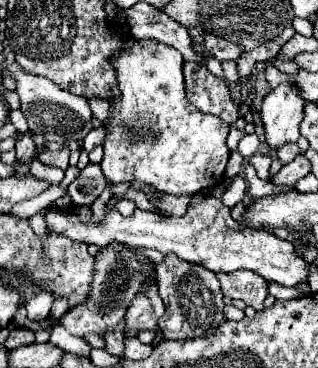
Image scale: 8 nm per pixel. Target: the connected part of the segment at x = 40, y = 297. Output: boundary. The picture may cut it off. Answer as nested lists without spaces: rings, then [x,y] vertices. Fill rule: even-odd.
[[[42,291],[26,301],[25,308],[26,310],[36,310],[36,322],[40,322],[49,316],[54,301],[55,298],[52,294]]]

